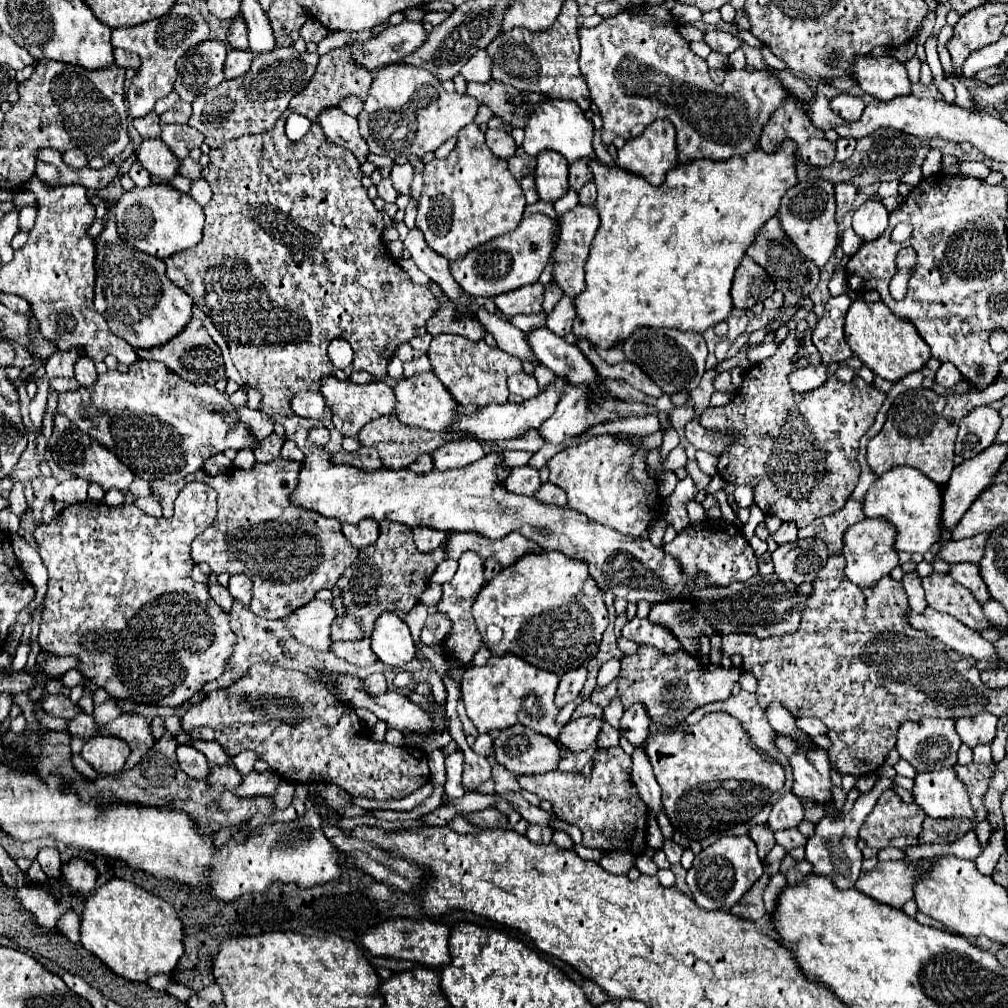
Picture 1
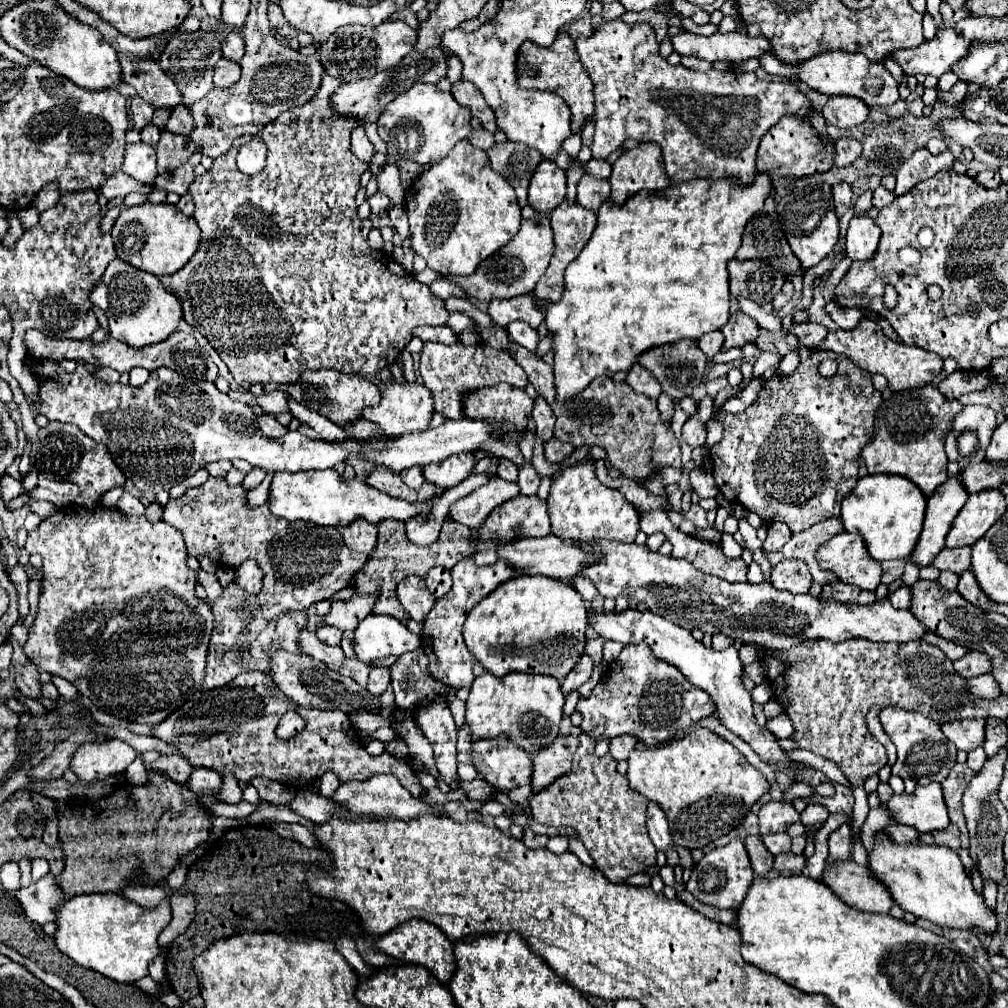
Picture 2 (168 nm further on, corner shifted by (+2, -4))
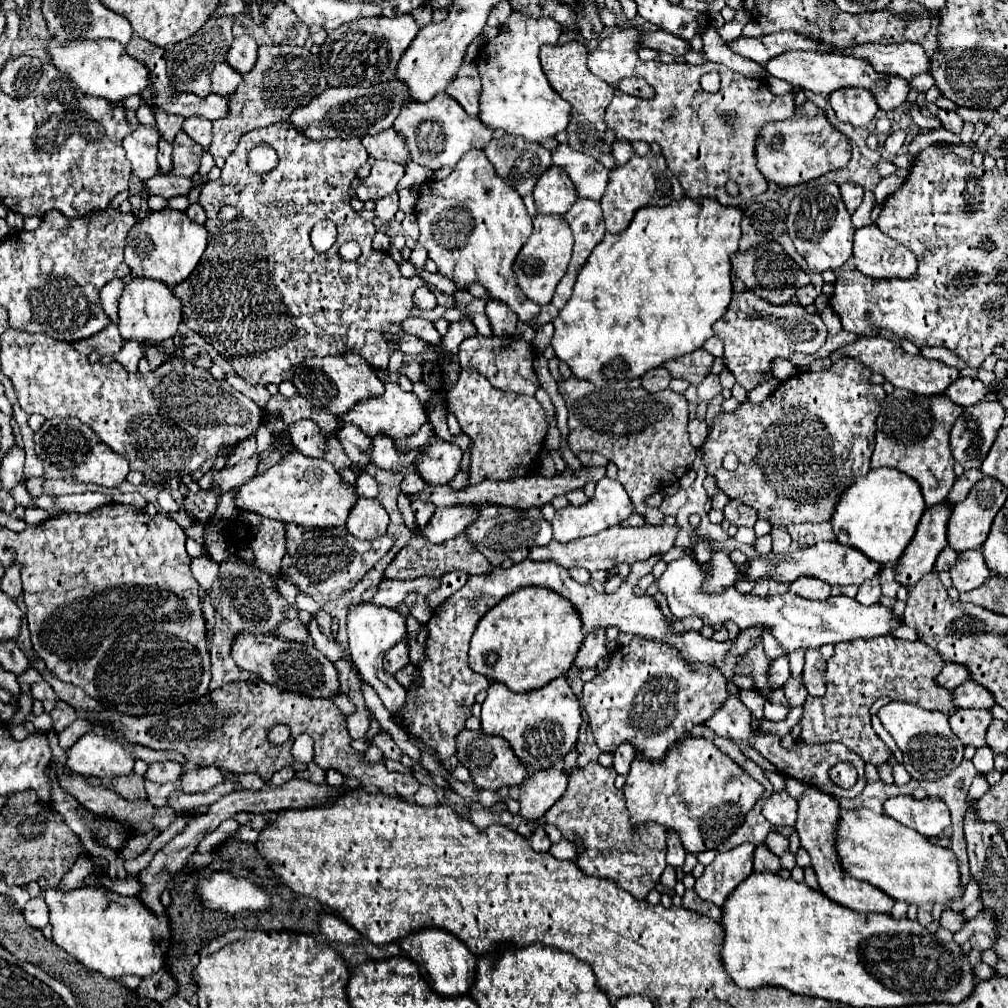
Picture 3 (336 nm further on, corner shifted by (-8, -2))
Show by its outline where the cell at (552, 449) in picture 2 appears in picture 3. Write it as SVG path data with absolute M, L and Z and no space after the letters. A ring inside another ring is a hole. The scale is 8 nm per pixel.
M578 453L578 459L586 465L586 467L606 467L608 465L608 459L602 457L602 455L596 455L596 453Z

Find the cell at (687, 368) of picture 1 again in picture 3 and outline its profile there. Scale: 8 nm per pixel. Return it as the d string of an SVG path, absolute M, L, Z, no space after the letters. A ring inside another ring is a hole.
M698 349L690 355L682 355L676 359L670 359L664 363L664 367L668 369L668 373L674 379L686 379L692 385L700 385L702 379L710 373L712 363L714 363L714 355L710 355L704 349Z

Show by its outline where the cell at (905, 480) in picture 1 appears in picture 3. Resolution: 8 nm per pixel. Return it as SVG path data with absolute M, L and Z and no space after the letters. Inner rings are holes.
M880 467L872 469L864 477L858 477L854 485L842 493L832 515L832 525L838 541L856 547L872 561L886 565L902 557L906 545L910 545L910 539L916 533L918 521L922 519L924 511L926 503L922 501L918 483L898 469Z

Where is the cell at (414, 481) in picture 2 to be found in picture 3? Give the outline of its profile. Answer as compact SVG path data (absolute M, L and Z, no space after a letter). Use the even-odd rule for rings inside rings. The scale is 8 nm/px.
M418 471L406 475L404 481L402 481L402 485L400 485L402 493L406 493L406 495L410 495L410 493L420 493L424 487L426 487L426 483L422 481L422 477L420 477Z

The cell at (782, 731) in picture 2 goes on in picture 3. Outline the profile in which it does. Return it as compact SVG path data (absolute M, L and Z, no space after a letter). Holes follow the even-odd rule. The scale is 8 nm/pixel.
M768 703L764 705L764 717L770 719L770 721L784 721L788 715L788 707L786 705L774 705L774 703Z

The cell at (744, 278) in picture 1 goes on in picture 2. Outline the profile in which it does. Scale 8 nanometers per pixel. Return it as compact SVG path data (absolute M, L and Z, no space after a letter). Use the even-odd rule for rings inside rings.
M738 261L728 263L730 273L730 295L752 299L758 305L770 303L774 295L782 289L784 277L762 261Z

